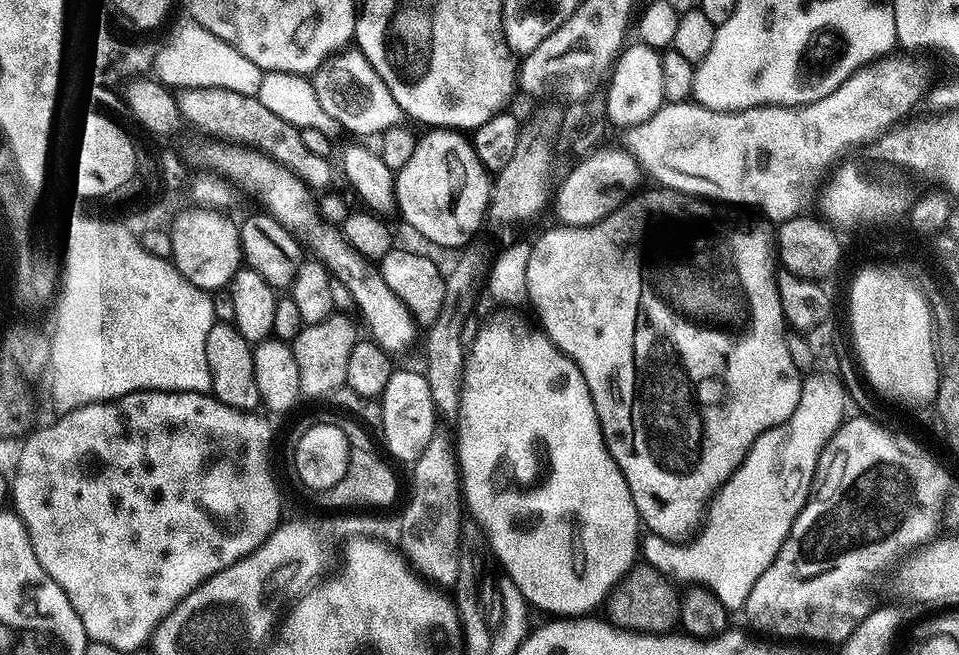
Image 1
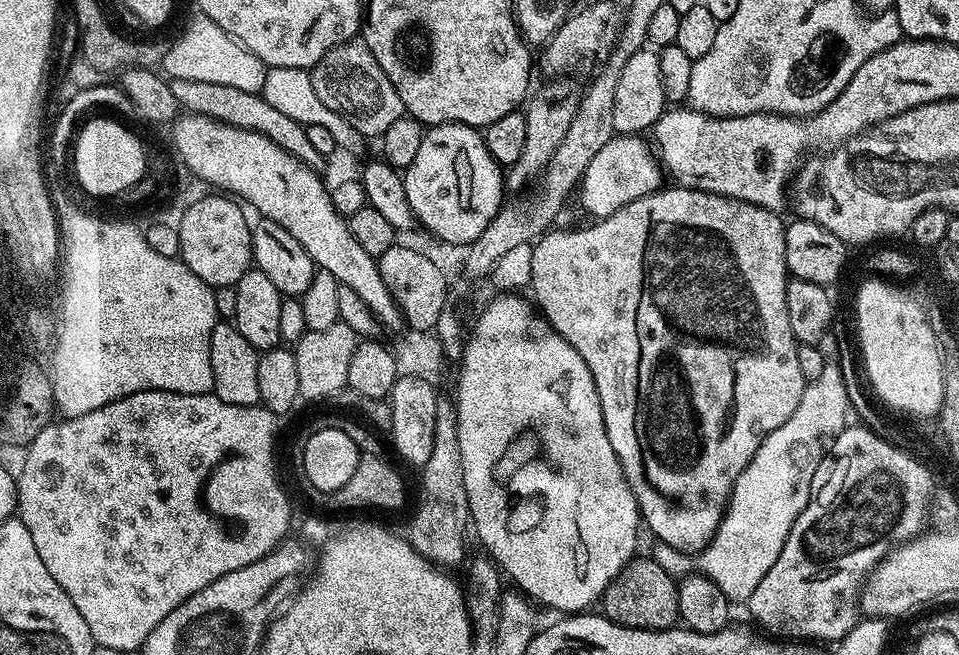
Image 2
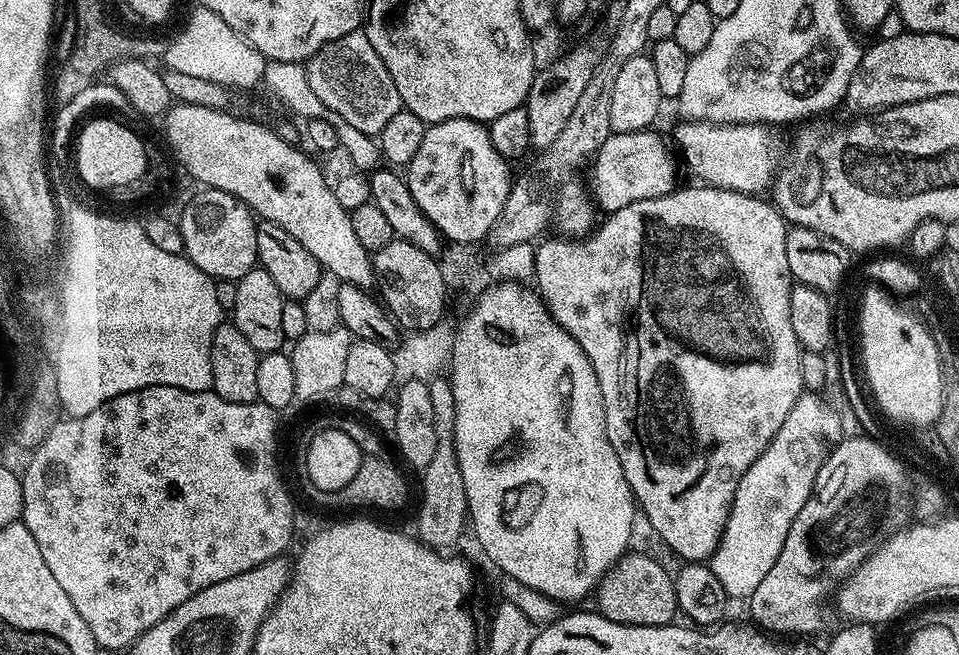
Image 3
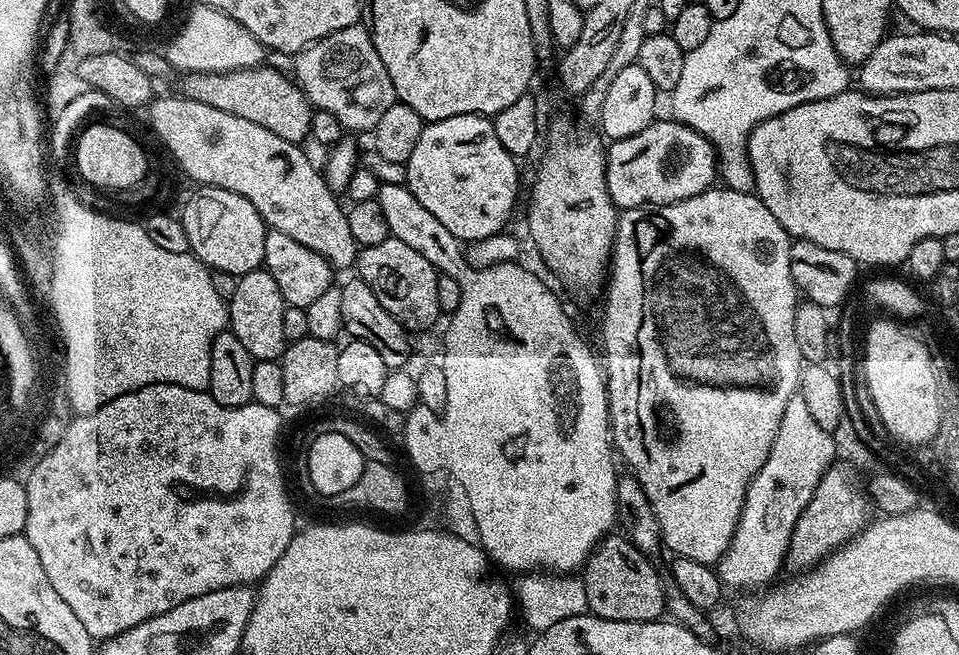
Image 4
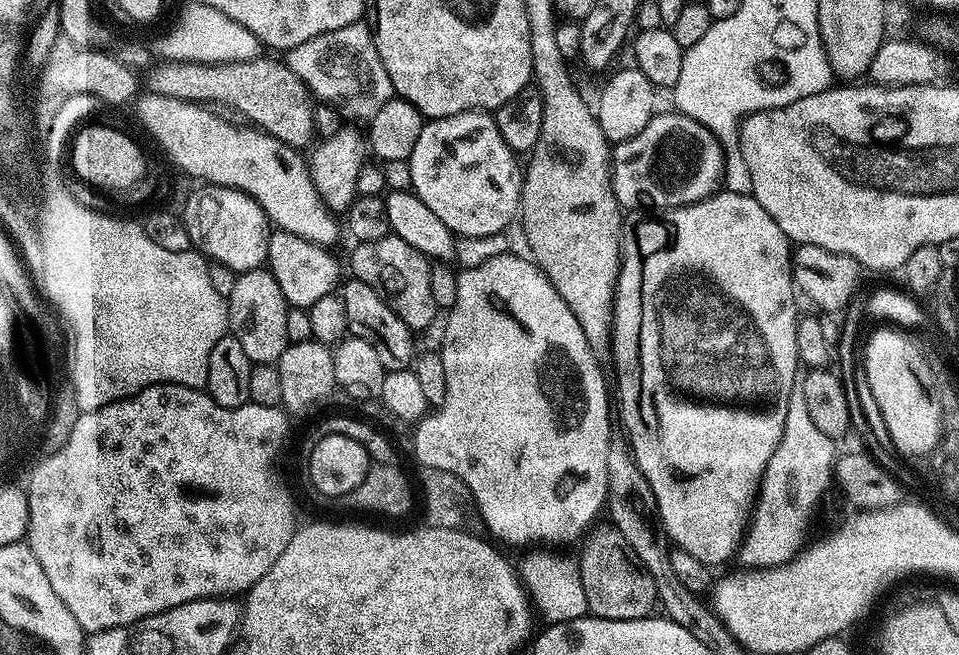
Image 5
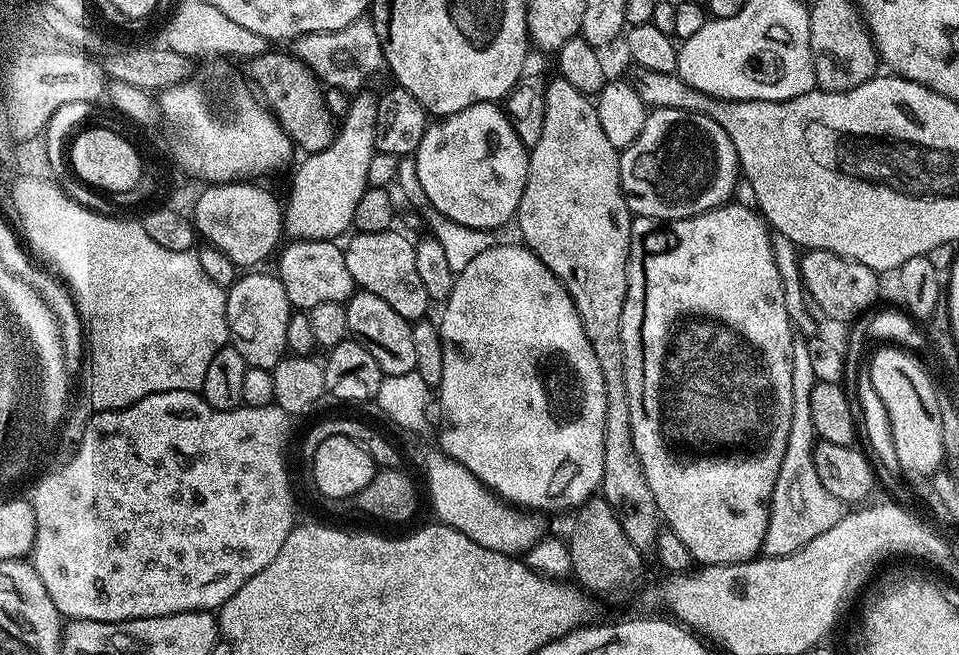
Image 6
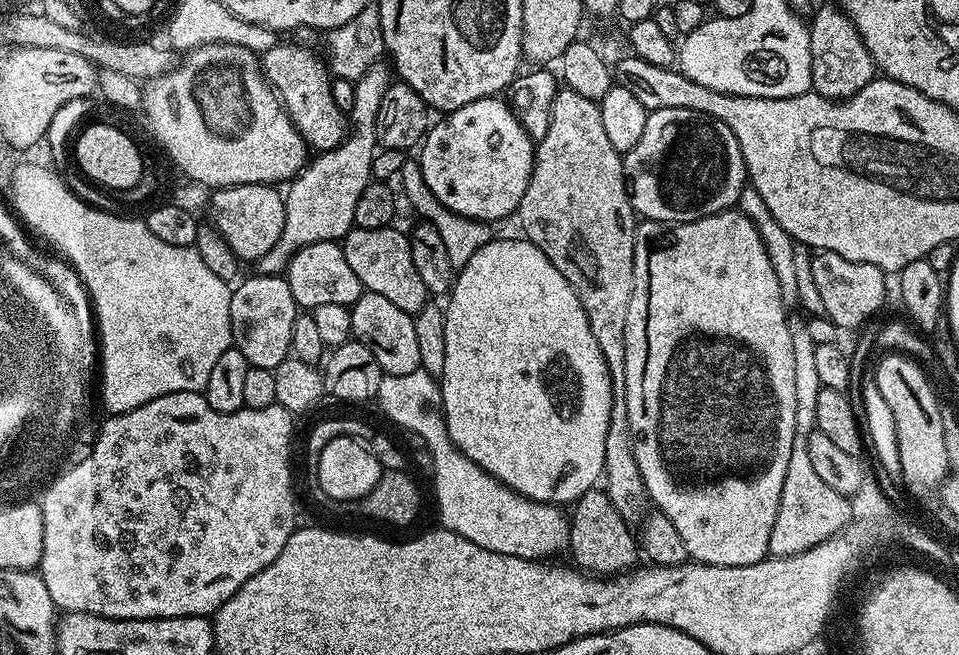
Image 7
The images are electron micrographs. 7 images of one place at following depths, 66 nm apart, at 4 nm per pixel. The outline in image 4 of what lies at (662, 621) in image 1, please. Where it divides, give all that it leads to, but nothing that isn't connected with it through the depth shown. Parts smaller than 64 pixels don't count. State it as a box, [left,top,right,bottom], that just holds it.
[582,534,665,622]

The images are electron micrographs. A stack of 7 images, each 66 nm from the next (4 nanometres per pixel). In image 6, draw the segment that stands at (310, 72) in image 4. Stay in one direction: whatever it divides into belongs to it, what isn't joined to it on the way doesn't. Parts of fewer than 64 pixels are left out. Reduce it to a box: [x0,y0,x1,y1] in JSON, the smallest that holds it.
[293,18,384,94]

